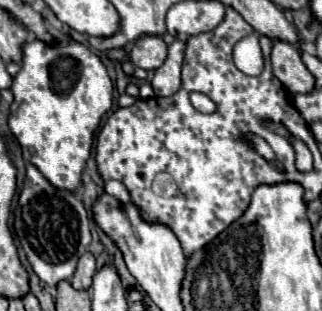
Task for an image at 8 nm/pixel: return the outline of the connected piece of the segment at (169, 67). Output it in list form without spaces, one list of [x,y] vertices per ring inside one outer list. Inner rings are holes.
[[[176,39],[168,47],[166,63],[154,73],[154,77],[150,81],[156,97],[170,97],[180,89],[180,67],[182,67],[182,59],[184,59],[184,47],[186,47],[186,43],[180,39]]]

